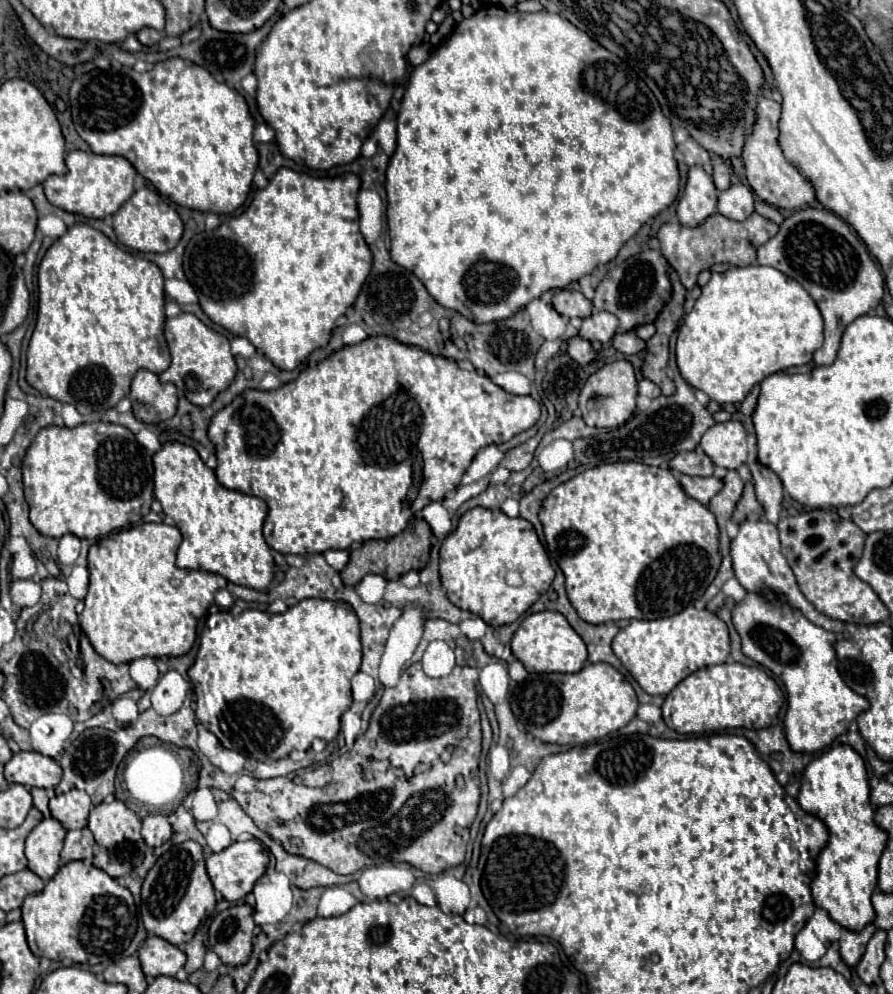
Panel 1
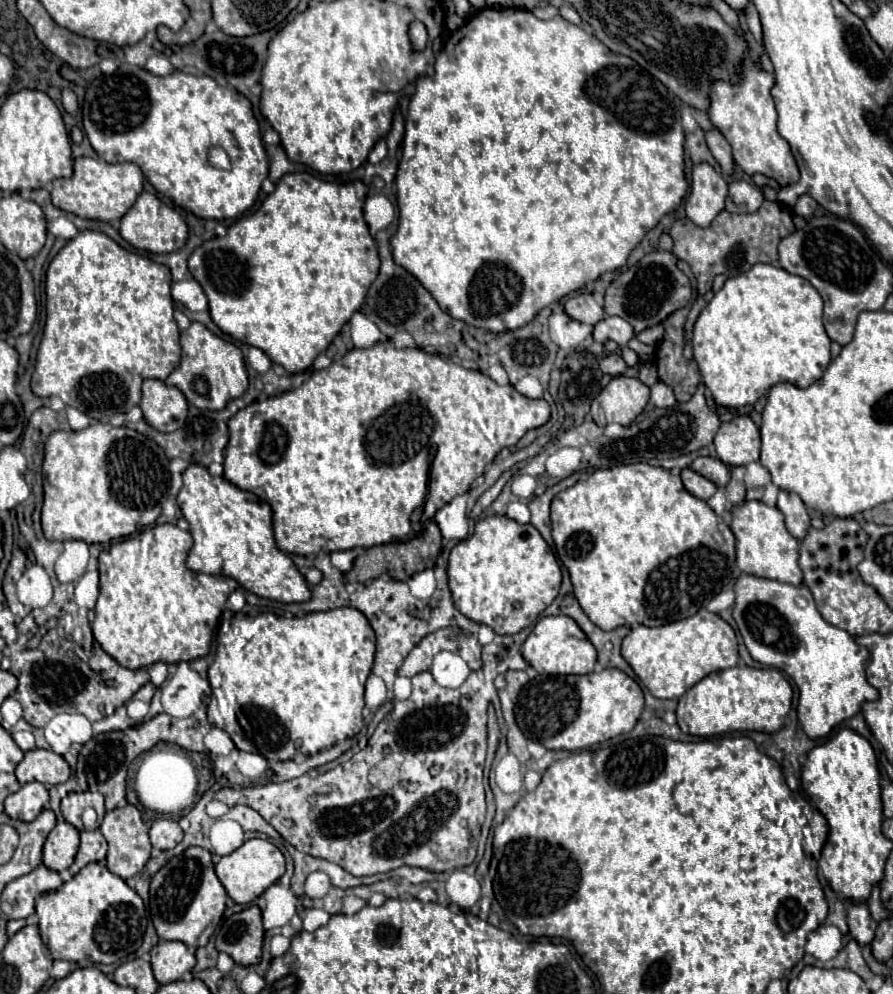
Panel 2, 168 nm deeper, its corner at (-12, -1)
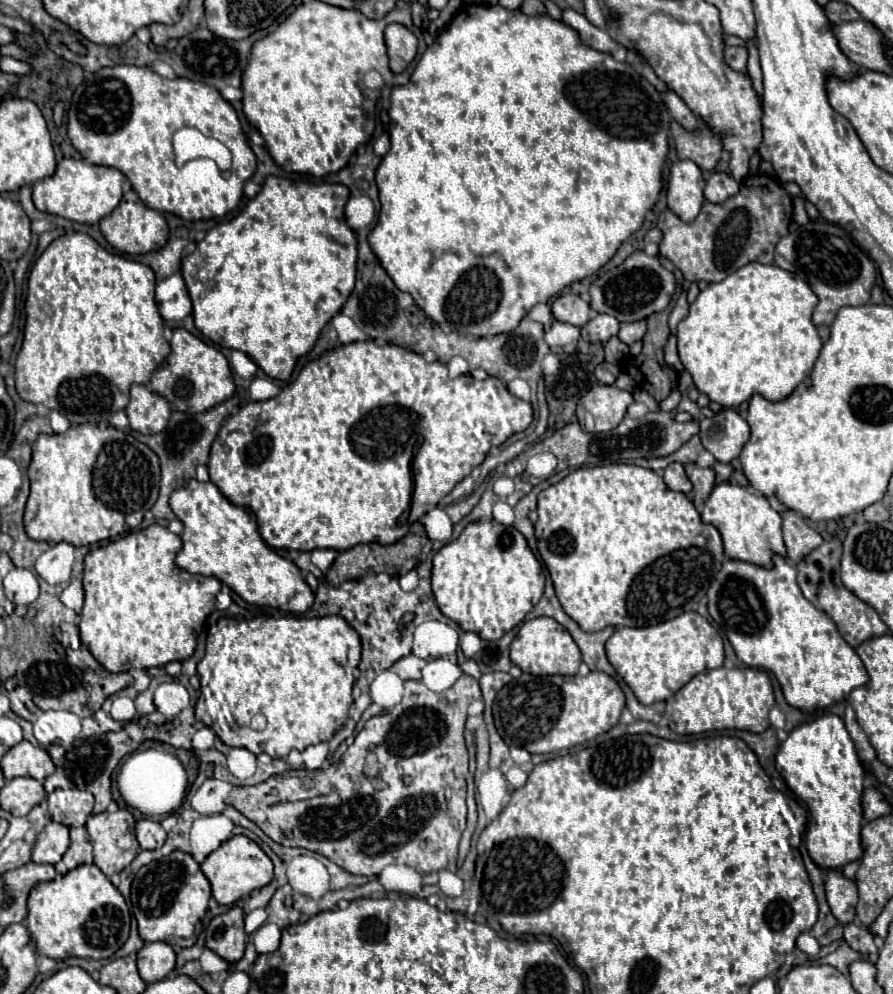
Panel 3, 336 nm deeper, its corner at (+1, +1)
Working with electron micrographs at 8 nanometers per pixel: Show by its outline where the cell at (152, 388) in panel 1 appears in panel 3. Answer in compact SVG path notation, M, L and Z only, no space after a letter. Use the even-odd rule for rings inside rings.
M132 384L126 414L132 430L142 434L158 434L170 420L170 404L162 394L152 392L148 386Z

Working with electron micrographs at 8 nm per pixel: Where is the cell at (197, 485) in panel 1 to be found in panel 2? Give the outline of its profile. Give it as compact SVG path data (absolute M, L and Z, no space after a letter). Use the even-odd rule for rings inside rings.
M189 464L183 472L183 488L177 496L177 504L193 536L193 548L187 558L189 570L233 578L245 590L283 604L311 600L305 576L273 540L271 506L267 502L223 478L211 478L199 464Z

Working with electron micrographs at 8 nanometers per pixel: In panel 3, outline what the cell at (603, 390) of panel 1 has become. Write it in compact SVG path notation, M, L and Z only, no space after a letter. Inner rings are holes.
M596 384L580 398L578 416L584 422L584 416L590 414L594 418L594 432L608 432L622 422L626 408L632 402L634 398L630 392L620 390L614 384Z

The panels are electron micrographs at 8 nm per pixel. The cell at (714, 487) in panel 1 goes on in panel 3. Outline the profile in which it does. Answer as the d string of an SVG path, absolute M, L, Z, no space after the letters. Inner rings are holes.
M674 462L670 464L666 470L664 470L664 480L668 484L670 490L676 490L676 492L684 492L684 494L690 494L692 492L692 484L684 472L684 466Z

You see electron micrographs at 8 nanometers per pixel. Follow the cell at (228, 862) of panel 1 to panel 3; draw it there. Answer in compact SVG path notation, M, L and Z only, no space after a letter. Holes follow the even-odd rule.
M232 836L218 850L214 850L204 862L202 872L212 884L212 896L218 904L234 904L236 900L248 896L252 890L266 886L272 880L272 860L264 850L248 836Z

